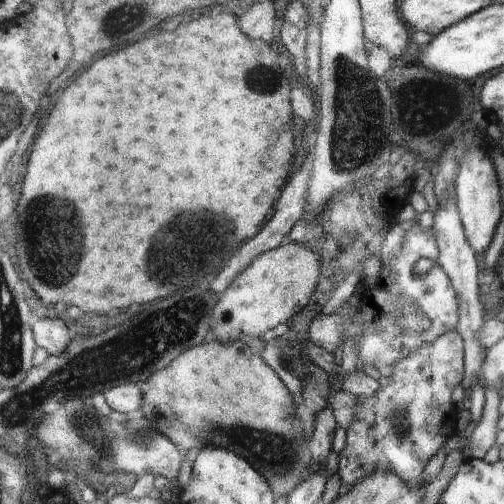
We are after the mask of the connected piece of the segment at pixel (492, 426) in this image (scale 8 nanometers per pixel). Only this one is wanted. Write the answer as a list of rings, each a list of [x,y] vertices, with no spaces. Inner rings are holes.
[[[485,387],[485,404],[483,416],[478,425],[475,426],[472,437],[468,440],[461,434],[456,434],[448,438],[445,442],[445,452],[453,448],[460,447],[466,451],[472,449],[471,456],[474,459],[483,459],[484,455],[492,446],[498,445],[498,429],[496,424],[500,417],[498,406],[500,406],[499,392],[494,387]]]

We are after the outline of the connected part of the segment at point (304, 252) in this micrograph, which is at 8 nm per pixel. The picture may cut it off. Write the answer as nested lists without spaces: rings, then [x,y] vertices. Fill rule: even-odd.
[[[290,242],[260,253],[234,280],[229,287],[218,296],[217,304],[212,309],[209,328],[210,337],[222,343],[238,341],[248,337],[256,340],[262,338],[264,332],[272,330],[279,324],[289,324],[292,316],[298,314],[310,302],[310,297],[317,289],[321,277],[321,261],[319,254],[300,243]]]

